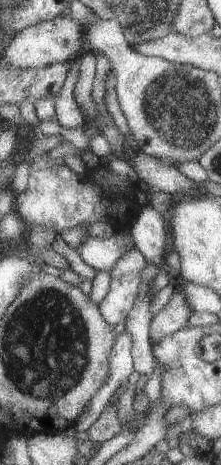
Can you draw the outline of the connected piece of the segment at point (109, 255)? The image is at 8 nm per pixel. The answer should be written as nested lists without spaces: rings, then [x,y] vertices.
[[[117,227],[109,238],[85,238],[79,248],[80,258],[95,270],[111,270],[119,258],[136,248],[131,227]]]

